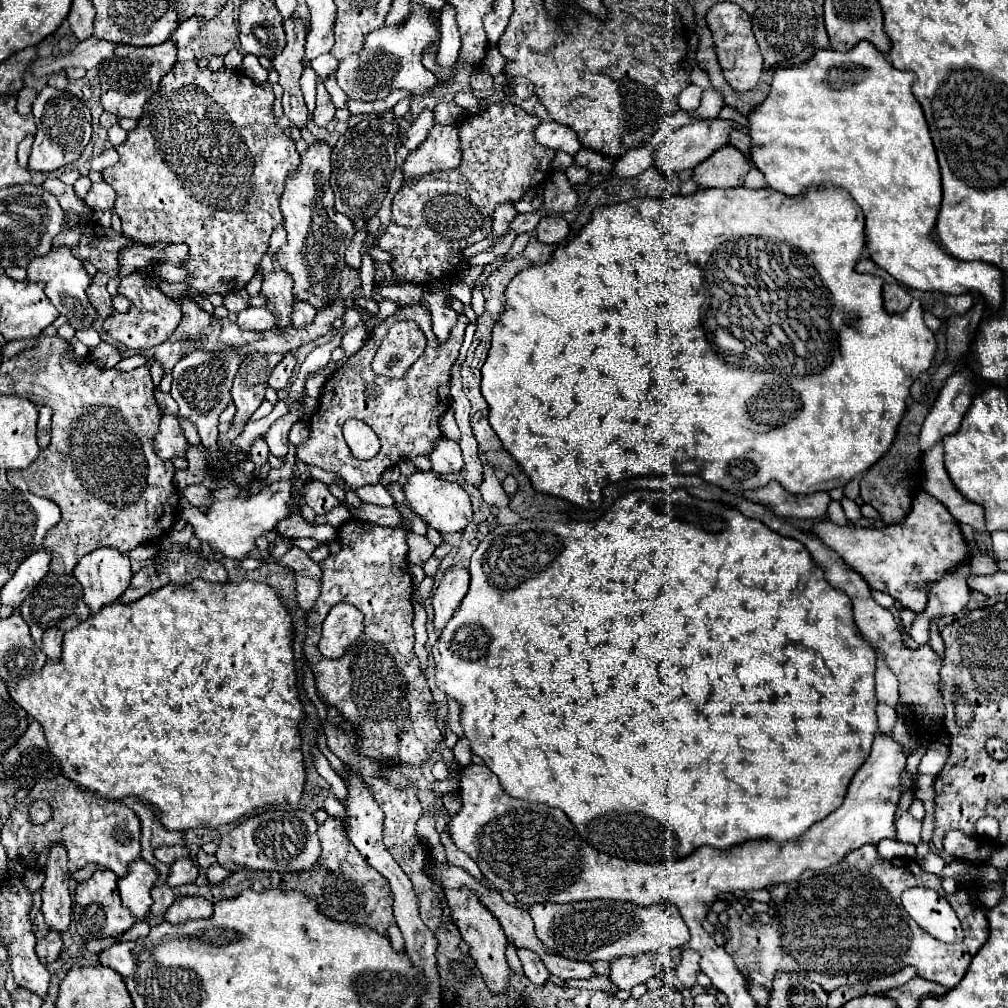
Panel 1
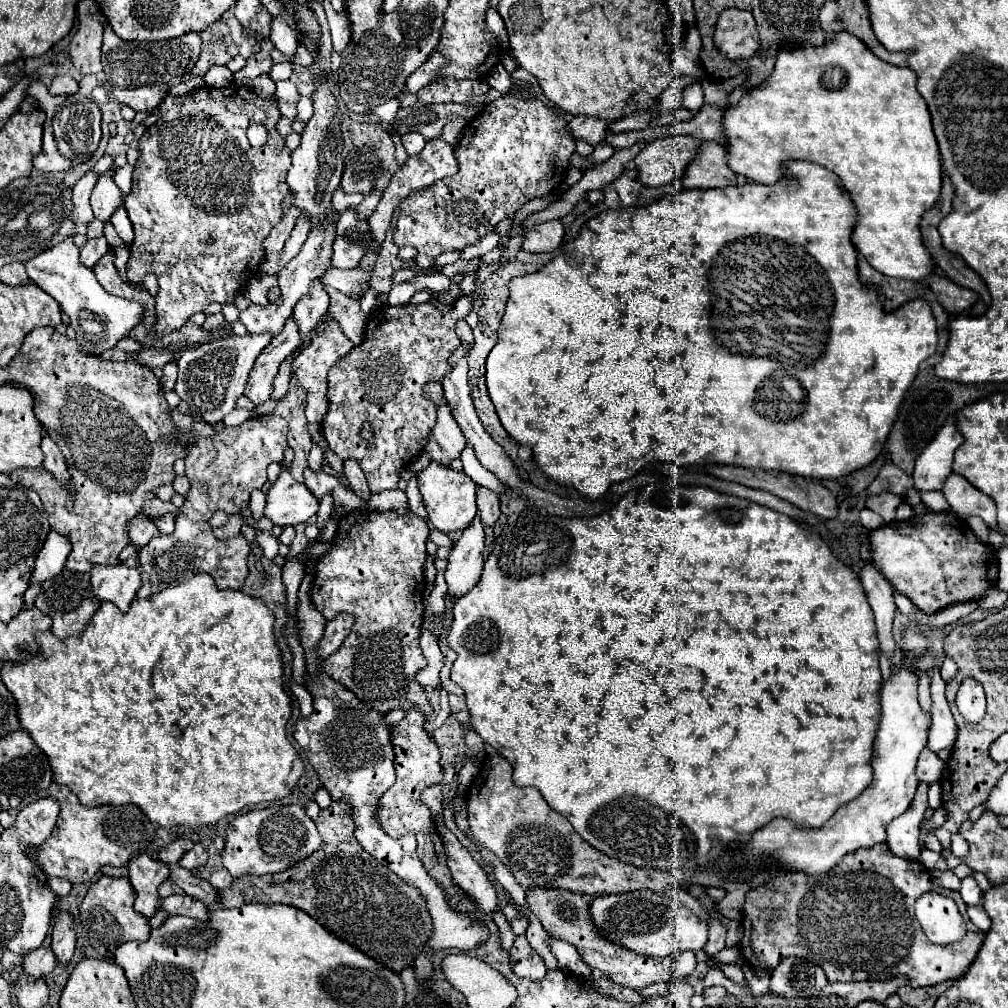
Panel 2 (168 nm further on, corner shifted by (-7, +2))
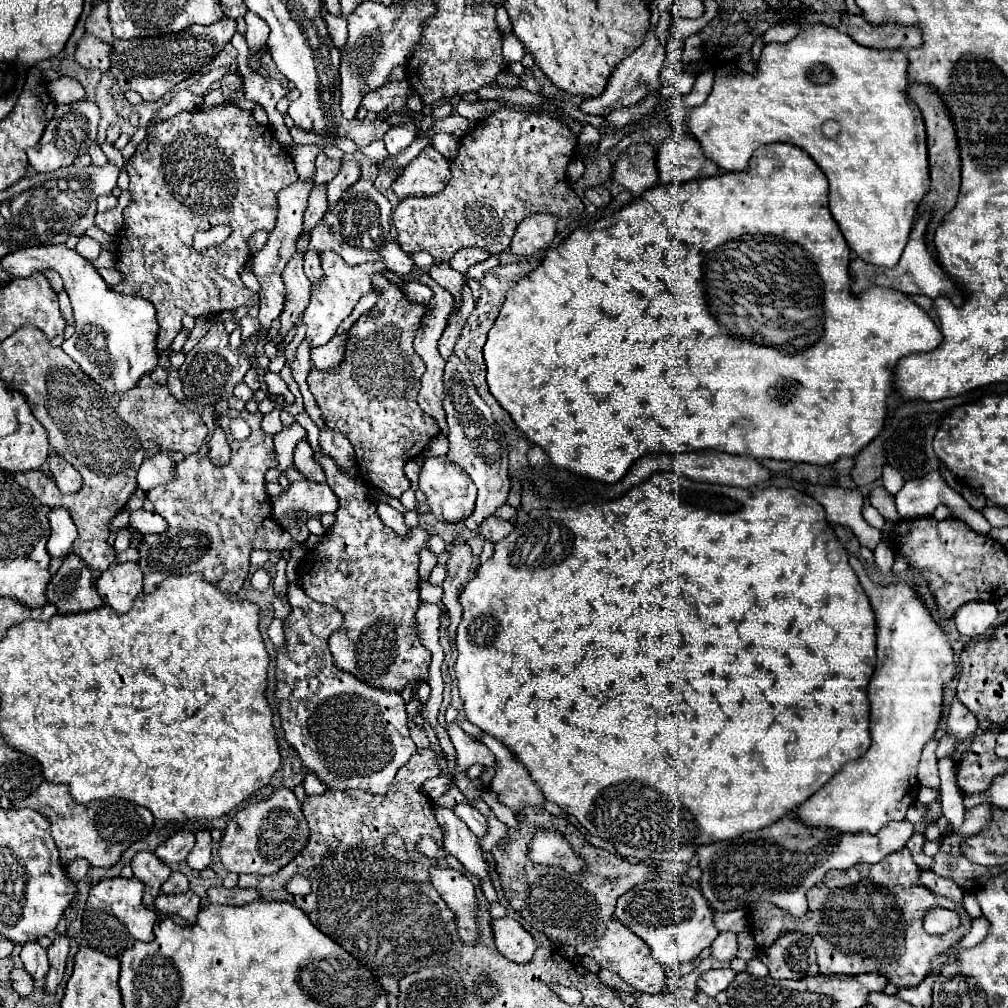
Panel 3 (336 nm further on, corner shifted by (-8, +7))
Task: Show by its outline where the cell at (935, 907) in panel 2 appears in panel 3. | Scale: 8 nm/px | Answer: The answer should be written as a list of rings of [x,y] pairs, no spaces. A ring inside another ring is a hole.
[[[928,908],[924,914],[924,932],[928,934],[946,934],[954,928],[960,926],[960,914],[956,910],[948,910],[948,908]]]

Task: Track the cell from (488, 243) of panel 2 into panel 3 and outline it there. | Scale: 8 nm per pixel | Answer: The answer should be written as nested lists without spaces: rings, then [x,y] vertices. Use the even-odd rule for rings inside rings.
[[[464,248],[464,250],[460,250],[460,252],[456,252],[456,256],[452,256],[452,260],[450,260],[450,266],[454,268],[454,270],[458,270],[458,272],[466,272],[468,270],[468,266],[472,266],[472,264],[476,264],[476,262],[482,262],[482,260],[486,260],[490,254],[488,254],[488,250],[486,248]]]

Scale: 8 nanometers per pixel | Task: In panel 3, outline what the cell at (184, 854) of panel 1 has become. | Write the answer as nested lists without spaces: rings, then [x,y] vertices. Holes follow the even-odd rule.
[[[180,830],[172,838],[168,838],[164,844],[160,844],[154,854],[166,864],[174,864],[174,862],[186,860],[192,848],[194,848],[194,834],[188,830]]]

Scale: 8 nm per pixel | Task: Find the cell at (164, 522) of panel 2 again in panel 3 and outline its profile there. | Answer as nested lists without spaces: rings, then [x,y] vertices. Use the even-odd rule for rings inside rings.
[[[144,508],[136,510],[130,514],[130,526],[134,526],[136,530],[140,530],[142,534],[152,534],[152,532],[162,532],[168,524],[164,522],[164,518],[156,511],[146,512]]]

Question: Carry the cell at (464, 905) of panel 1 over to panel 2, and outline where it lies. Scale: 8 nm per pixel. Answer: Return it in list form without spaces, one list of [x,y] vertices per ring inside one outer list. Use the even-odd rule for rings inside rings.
[[[445,825],[439,829],[439,833],[443,837],[447,865],[453,873],[455,885],[461,887],[479,905],[479,909],[483,909],[485,913],[493,913],[497,909],[497,893],[483,865],[469,855],[463,843]]]

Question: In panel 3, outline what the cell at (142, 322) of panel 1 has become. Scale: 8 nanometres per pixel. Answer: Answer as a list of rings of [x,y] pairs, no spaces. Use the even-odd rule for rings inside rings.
[[[222,102],[214,108],[206,108],[206,110],[184,110],[184,112],[178,112],[176,116],[168,118],[168,120],[152,120],[150,126],[148,126],[148,150],[146,152],[136,152],[128,162],[126,162],[126,170],[128,170],[128,176],[130,176],[130,186],[128,190],[132,192],[132,200],[128,204],[128,208],[124,208],[124,228],[120,230],[118,234],[118,260],[116,260],[116,270],[120,270],[124,274],[124,282],[118,284],[114,290],[116,292],[122,292],[122,294],[134,294],[134,296],[142,296],[146,300],[150,300],[156,308],[156,314],[158,314],[158,324],[160,324],[160,332],[158,332],[158,350],[168,350],[172,340],[178,336],[180,328],[182,328],[182,318],[186,314],[190,316],[216,316],[220,314],[222,310],[226,308],[232,308],[236,310],[238,306],[246,304],[246,306],[252,306],[252,304],[258,304],[258,292],[252,292],[244,286],[244,282],[240,280],[240,274],[244,270],[244,266],[248,264],[252,252],[248,248],[248,236],[252,236],[254,232],[258,230],[264,230],[264,232],[270,232],[274,226],[276,226],[276,216],[278,216],[278,192],[288,188],[290,184],[294,184],[298,180],[298,172],[294,168],[294,160],[292,156],[288,154],[288,150],[284,150],[278,140],[272,136],[272,132],[258,124],[254,114],[250,110],[242,110],[238,108],[236,104],[232,102]],[[216,224],[226,224],[232,228],[232,234],[228,236],[226,242],[222,242],[216,250],[214,248],[208,248],[204,252],[196,252],[192,248],[192,236],[196,230],[208,230],[208,226],[216,226]]]

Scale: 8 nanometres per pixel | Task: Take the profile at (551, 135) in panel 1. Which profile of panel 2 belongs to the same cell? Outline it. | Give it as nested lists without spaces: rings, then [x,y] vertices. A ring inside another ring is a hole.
[[[577,115],[577,117],[573,117],[573,121],[569,123],[569,129],[571,129],[571,135],[573,135],[575,139],[583,139],[583,141],[587,141],[589,145],[597,145],[599,141],[605,139],[607,125],[609,125],[609,123],[603,121],[603,119]]]

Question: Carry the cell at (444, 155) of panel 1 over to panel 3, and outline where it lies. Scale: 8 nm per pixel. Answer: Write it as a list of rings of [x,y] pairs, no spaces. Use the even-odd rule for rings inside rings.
[[[428,146],[392,182],[392,190],[398,198],[432,196],[438,194],[448,184],[448,180],[448,160],[434,146]]]

